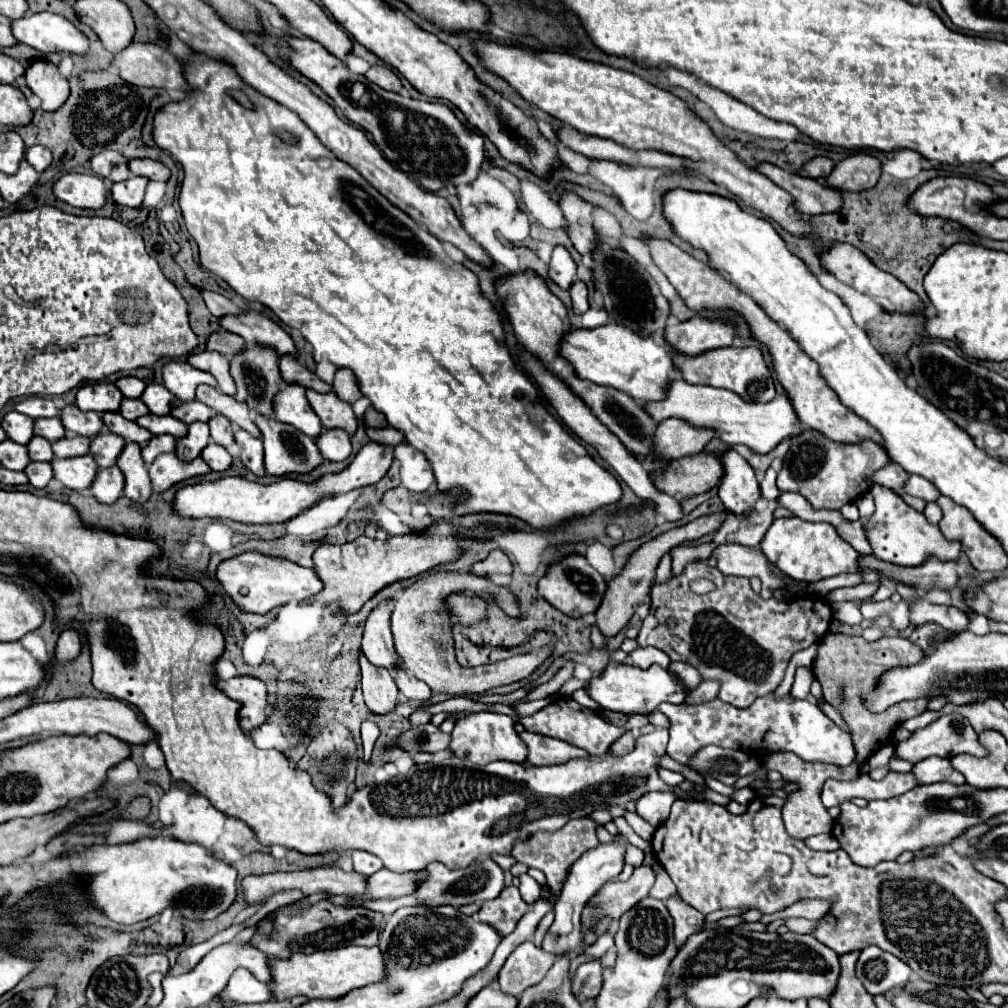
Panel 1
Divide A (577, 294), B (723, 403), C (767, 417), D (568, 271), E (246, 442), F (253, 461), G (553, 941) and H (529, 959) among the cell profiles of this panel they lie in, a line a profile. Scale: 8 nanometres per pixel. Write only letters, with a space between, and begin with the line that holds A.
A
B C
D
E F
G
H

